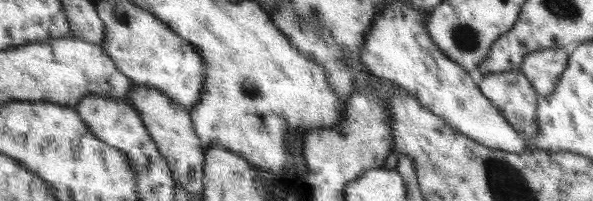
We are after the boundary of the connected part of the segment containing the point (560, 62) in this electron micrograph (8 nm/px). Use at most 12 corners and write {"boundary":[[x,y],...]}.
{"boundary":[[572,48],[524,57],[520,70],[539,96],[552,94]]}

